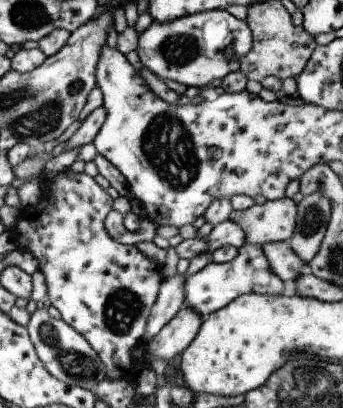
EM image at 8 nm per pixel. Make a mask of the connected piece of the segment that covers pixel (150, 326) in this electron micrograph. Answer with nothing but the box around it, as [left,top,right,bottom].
[141,275,183,343]

